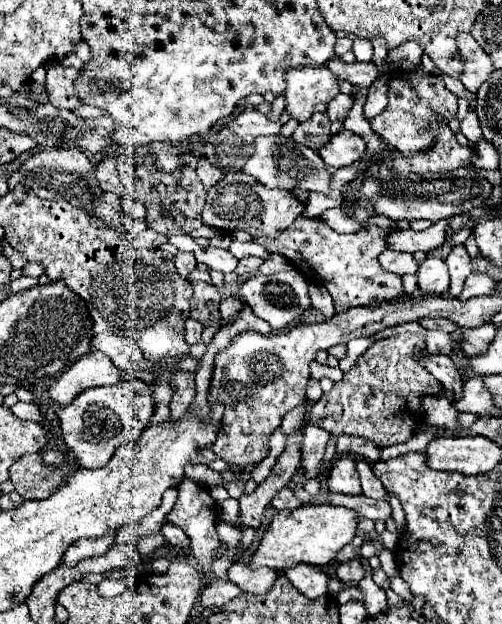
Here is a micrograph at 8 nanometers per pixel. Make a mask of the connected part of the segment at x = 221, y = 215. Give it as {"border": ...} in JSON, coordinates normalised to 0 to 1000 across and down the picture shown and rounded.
{"border":[[[456,274],[436,293],[412,306],[412,325],[404,332],[400,351],[408,361],[436,370],[484,367],[500,380],[556,380],[596,345],[604,341],[604,325],[596,325],[576,306],[532,303],[508,284],[492,277]]]}

